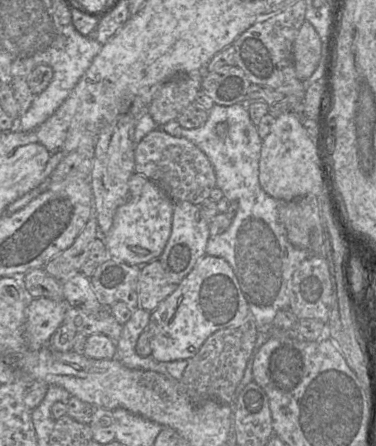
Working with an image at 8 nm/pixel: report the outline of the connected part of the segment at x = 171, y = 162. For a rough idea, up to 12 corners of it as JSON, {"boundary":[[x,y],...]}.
{"boundary":[[160,129],[135,146],[134,172],[174,202],[216,187],[206,154]]}

